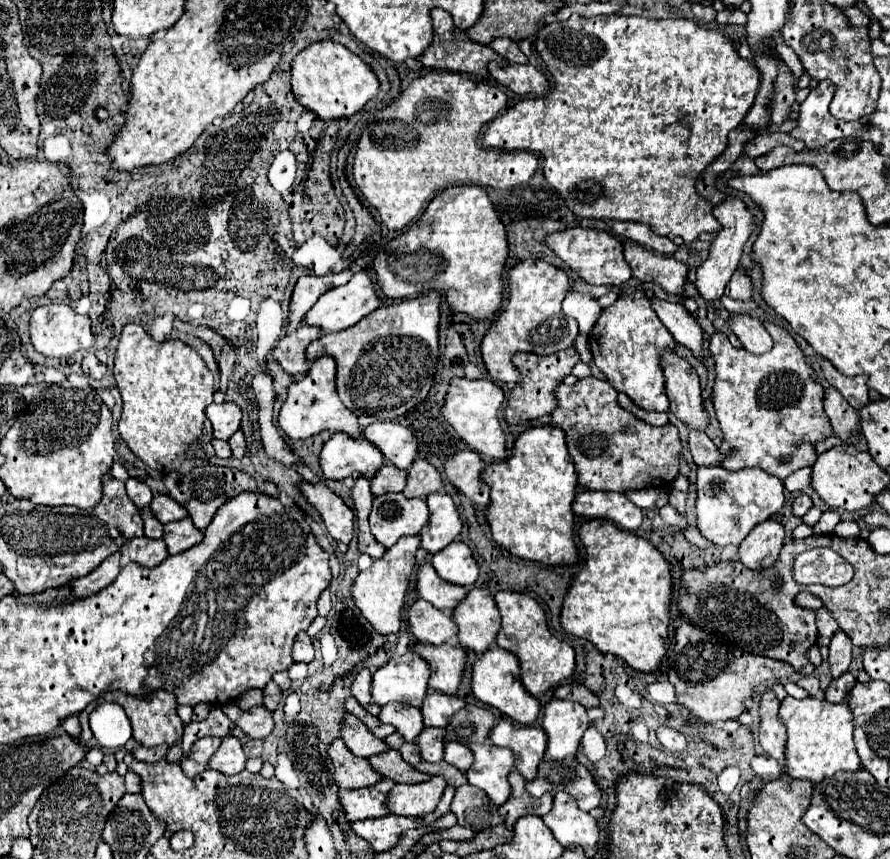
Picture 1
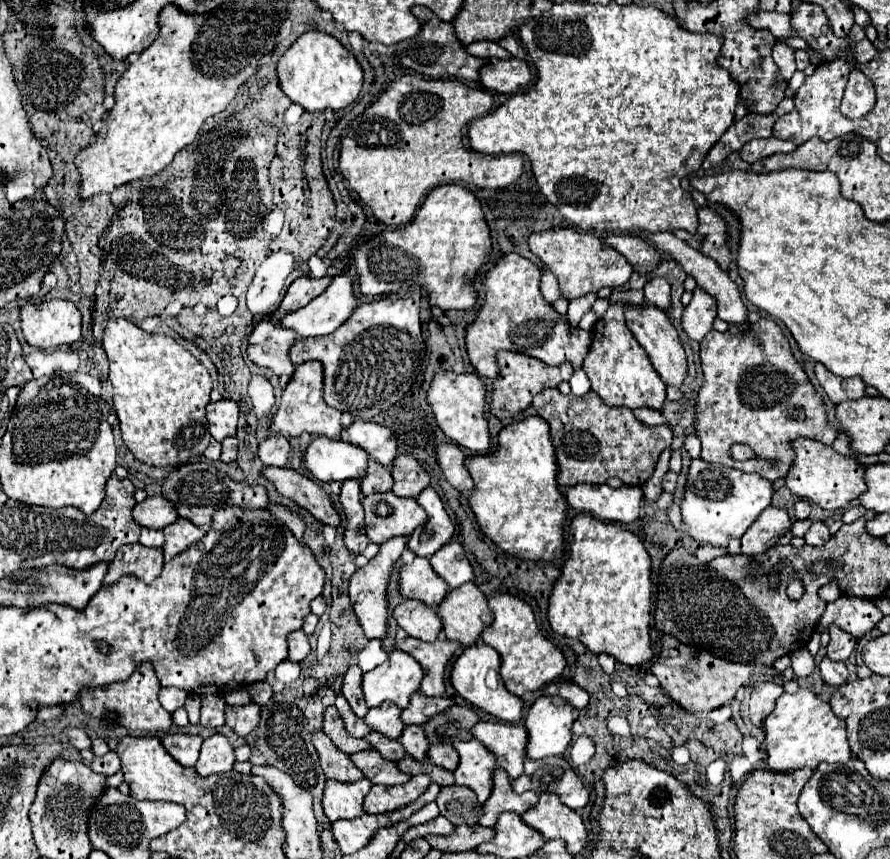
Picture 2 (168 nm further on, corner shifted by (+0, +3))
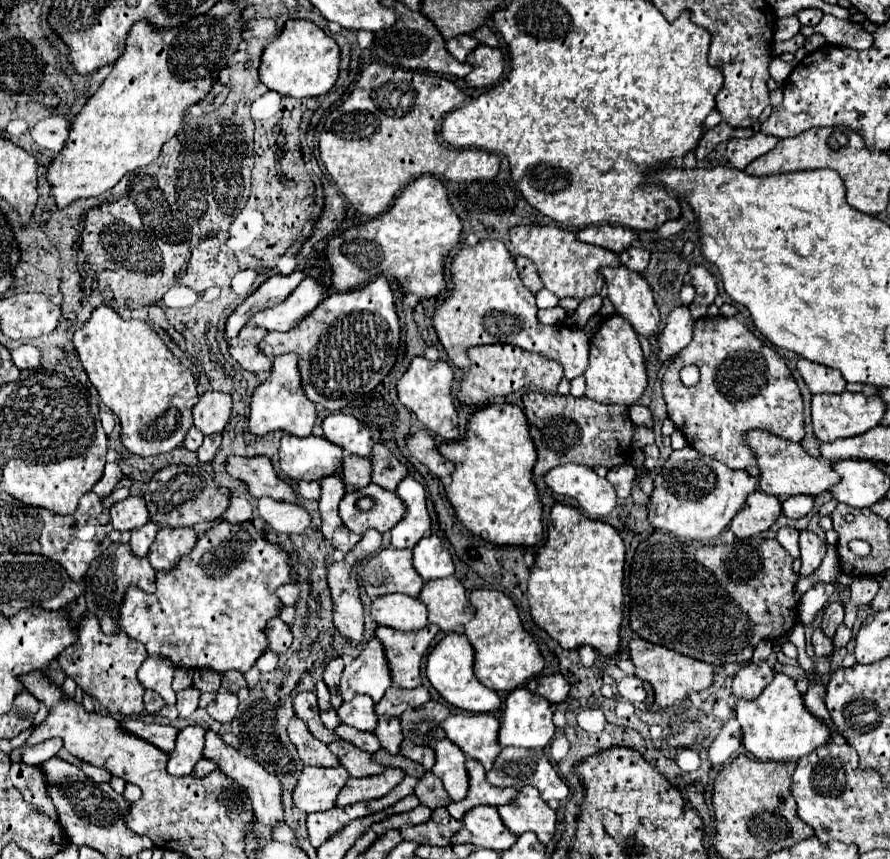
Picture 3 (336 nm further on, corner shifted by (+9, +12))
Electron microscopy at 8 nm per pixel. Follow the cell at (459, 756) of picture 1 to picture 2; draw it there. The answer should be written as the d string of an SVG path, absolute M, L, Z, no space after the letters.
M431 745L427 753L429 753L427 755L429 763L443 767L447 771L455 771L455 767L459 765L459 757L451 745Z

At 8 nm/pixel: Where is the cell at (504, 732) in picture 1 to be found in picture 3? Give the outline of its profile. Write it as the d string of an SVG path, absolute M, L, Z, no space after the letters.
M454 714L454 716L446 718L446 722L442 722L442 728L446 732L446 738L452 740L456 746L460 746L460 750L468 758L482 762L482 766L486 770L490 770L494 766L494 760L498 758L498 754L502 750L502 746L498 744L500 720L494 714Z

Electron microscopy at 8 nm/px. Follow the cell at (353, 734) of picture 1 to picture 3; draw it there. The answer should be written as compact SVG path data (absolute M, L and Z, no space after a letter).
M300 692L300 694L296 694L294 696L294 710L296 710L296 716L306 722L306 726L310 728L310 732L318 740L322 740L324 744L340 740L334 730L328 730L326 726L322 726L320 710L318 710L318 700L316 700L314 692Z

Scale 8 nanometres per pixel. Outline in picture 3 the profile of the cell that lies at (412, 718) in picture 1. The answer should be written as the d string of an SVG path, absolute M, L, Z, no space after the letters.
M358 696L350 702L344 702L338 708L338 716L342 718L344 724L354 726L358 730L374 732L378 726L378 714L374 712L374 700L366 696Z

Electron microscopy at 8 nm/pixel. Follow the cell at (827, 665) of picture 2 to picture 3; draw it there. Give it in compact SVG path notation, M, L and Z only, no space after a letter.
M818 628L818 630L814 632L814 636L812 636L812 646L814 646L816 656L828 656L830 652L834 652L834 644L832 644L832 640L826 638L826 636L822 634L820 628Z

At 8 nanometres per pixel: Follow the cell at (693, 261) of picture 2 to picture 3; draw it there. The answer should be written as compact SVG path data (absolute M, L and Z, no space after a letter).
M692 264L688 274L690 274L692 286L696 290L696 296L690 304L690 312L698 320L698 318L706 316L706 308L710 304L714 304L714 298L718 294L718 284L716 284L716 276L702 264Z

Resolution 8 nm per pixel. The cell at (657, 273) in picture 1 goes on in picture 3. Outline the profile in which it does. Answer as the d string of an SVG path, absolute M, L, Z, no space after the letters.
M598 224L598 226L588 226L578 232L578 238L582 242L602 246L606 250L612 250L616 254L622 254L628 246L632 246L638 236L634 230L624 228L624 226L610 226L610 224Z

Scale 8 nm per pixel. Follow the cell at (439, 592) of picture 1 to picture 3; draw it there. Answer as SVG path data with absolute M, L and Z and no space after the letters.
M386 548L372 556L362 568L362 586L372 600L392 592L418 596L424 578L412 564L412 550Z

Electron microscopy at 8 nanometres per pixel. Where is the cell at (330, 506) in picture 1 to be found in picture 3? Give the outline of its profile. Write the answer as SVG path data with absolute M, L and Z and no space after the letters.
M232 456L228 458L226 470L230 476L244 480L248 484L250 494L254 494L256 498L268 496L268 498L284 500L292 504L298 504L300 500L294 488L278 476L268 456L252 456L252 458Z

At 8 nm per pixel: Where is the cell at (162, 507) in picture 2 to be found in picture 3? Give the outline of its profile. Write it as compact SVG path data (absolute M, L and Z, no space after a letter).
M130 496L112 506L112 522L116 530L134 530L150 522L150 512L142 496Z

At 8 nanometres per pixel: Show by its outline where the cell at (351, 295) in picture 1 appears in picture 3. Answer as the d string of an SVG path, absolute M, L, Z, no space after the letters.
M304 278L298 290L290 294L284 302L274 308L266 308L252 316L252 324L266 328L268 332L286 332L298 326L302 318L312 314L312 310L326 298L326 286L318 278Z

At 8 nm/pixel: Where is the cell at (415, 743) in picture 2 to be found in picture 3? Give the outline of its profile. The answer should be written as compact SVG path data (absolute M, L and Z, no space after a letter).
M382 716L376 728L376 736L382 742L382 748L386 748L390 754L398 754L402 740L404 740L404 732L400 726L398 718L390 718L390 716Z

